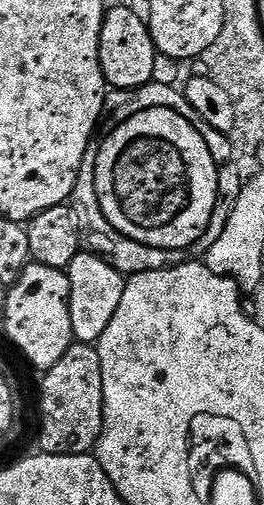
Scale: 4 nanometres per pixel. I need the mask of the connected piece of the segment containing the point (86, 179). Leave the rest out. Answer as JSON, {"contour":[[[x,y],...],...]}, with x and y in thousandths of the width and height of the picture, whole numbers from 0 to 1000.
{"contour":[[[322,305],[311,311],[311,325],[299,331],[295,354],[284,358],[280,378],[258,396],[258,408],[284,428],[288,448],[295,450],[303,491],[314,499],[356,501],[364,507],[386,507],[420,521],[473,549],[508,543],[545,543],[553,537],[598,537],[591,529],[553,525],[553,497],[568,497],[568,485],[523,481],[485,467],[462,465],[424,448],[398,422],[371,402],[367,386],[367,315],[333,311]]]}

